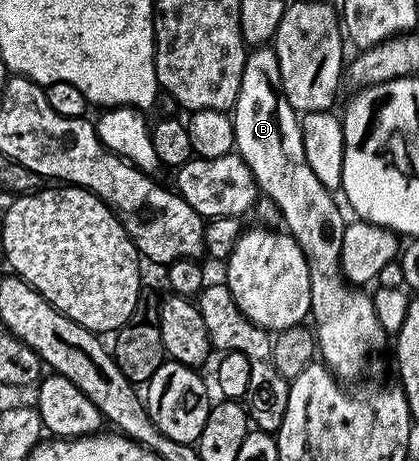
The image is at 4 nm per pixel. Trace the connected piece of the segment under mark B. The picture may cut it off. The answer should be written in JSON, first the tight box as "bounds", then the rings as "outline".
{"bounds":[232,46,388,383],"outline":[[[257,46],[247,52],[244,71],[241,73],[240,91],[232,110],[234,122],[234,144],[238,155],[245,159],[252,171],[254,181],[261,194],[272,199],[280,209],[286,223],[285,232],[296,239],[304,259],[308,263],[308,283],[310,284],[310,317],[312,328],[318,339],[318,352],[321,364],[325,365],[339,382],[354,383],[357,377],[366,373],[370,360],[388,345],[388,335],[376,319],[376,307],[373,296],[357,285],[351,285],[340,267],[340,243],[344,243],[344,231],[347,218],[336,203],[335,194],[324,187],[320,179],[312,172],[304,152],[301,118],[297,110],[288,103],[281,93],[280,63],[278,52],[273,46]]]}

